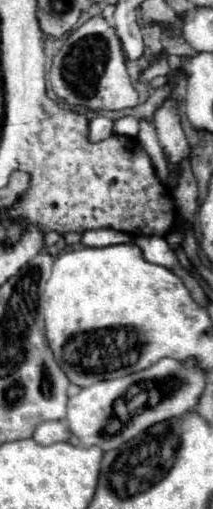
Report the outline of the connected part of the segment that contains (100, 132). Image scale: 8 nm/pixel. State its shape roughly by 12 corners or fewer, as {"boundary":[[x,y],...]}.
{"boundary":[[95,117],[89,123],[89,139],[103,141],[113,135],[113,121]]}

